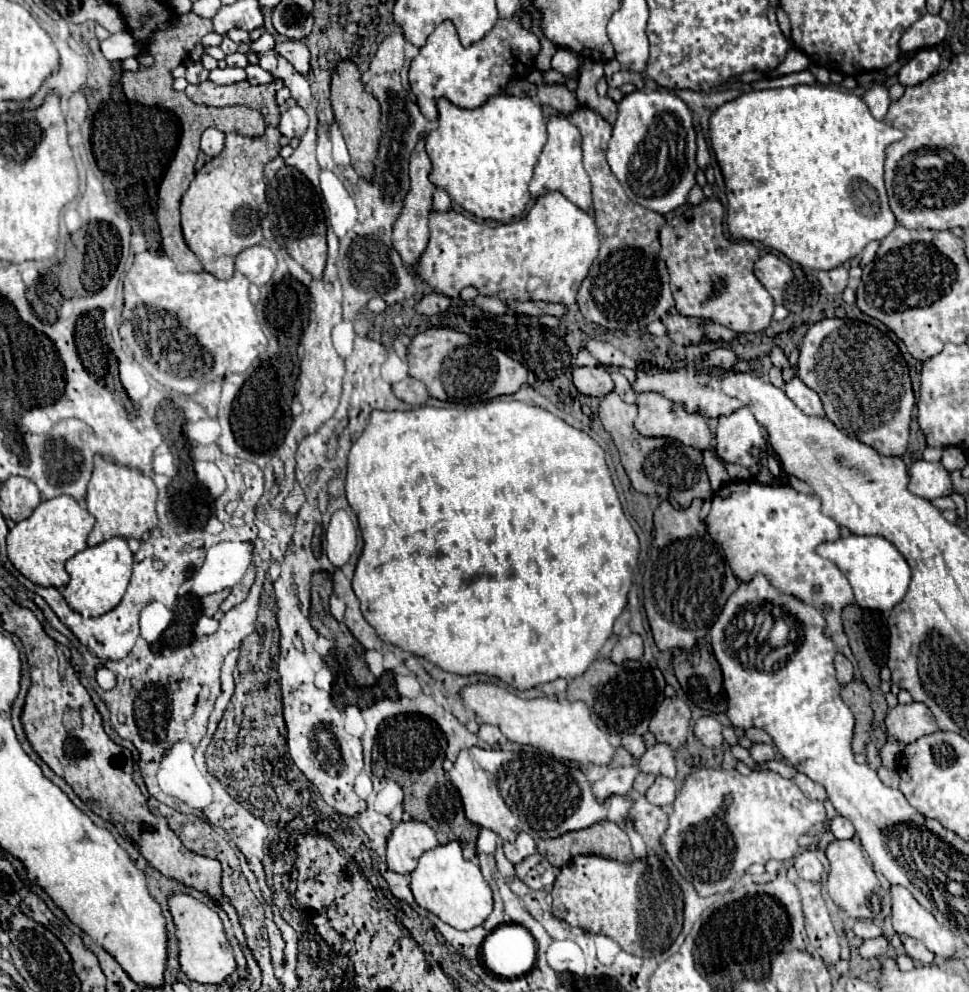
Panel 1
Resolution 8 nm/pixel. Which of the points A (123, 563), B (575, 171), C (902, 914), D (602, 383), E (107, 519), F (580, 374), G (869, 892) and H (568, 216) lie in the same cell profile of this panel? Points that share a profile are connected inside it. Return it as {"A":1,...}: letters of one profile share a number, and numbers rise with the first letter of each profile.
{"A":1,"B":2,"C":3,"D":4,"E":5,"F":4,"G":6,"H":7}

